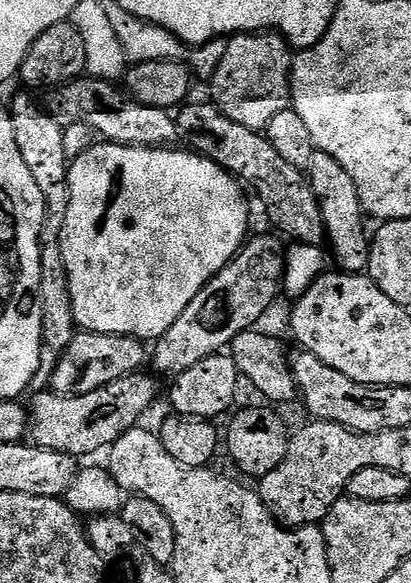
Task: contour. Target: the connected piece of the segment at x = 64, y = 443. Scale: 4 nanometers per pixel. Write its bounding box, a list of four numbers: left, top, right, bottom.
[29,370,159,458]

